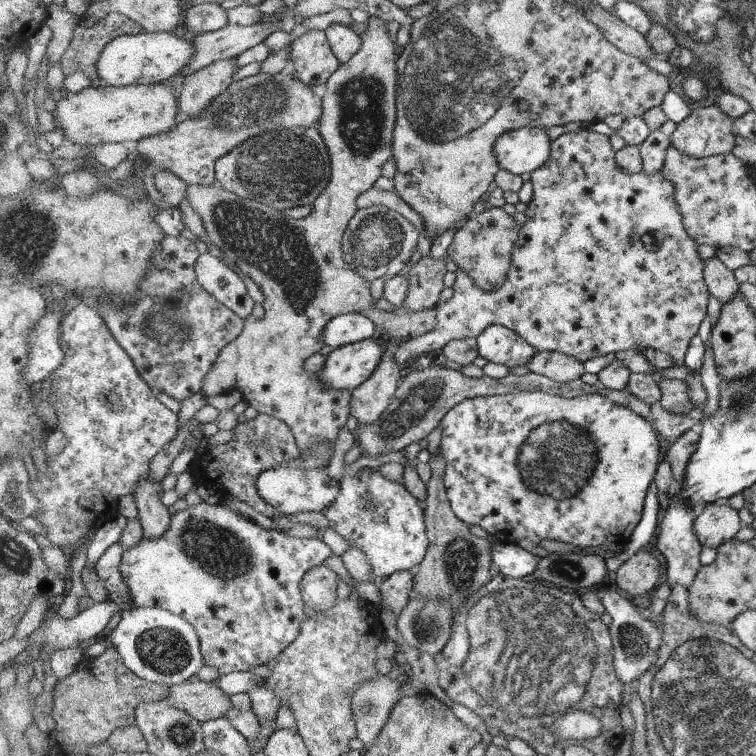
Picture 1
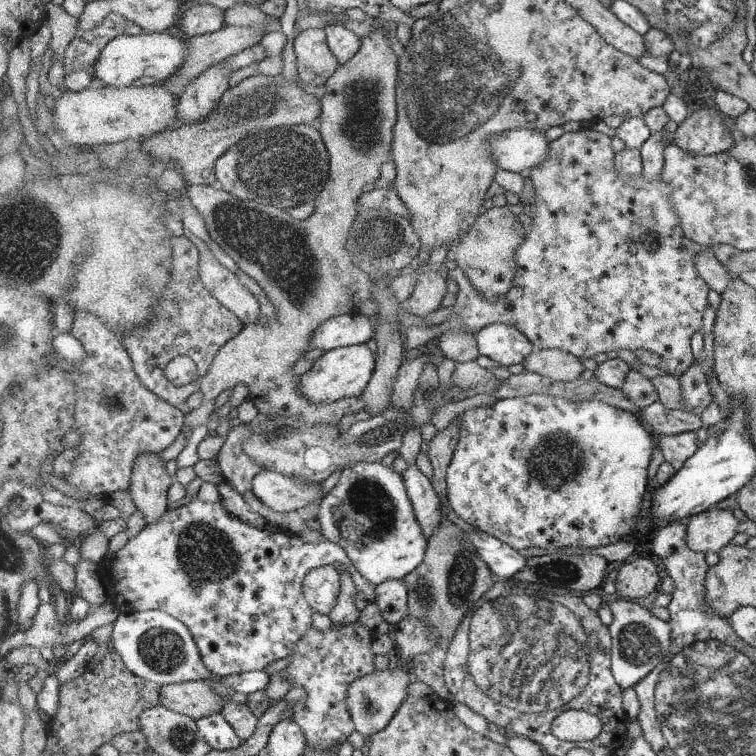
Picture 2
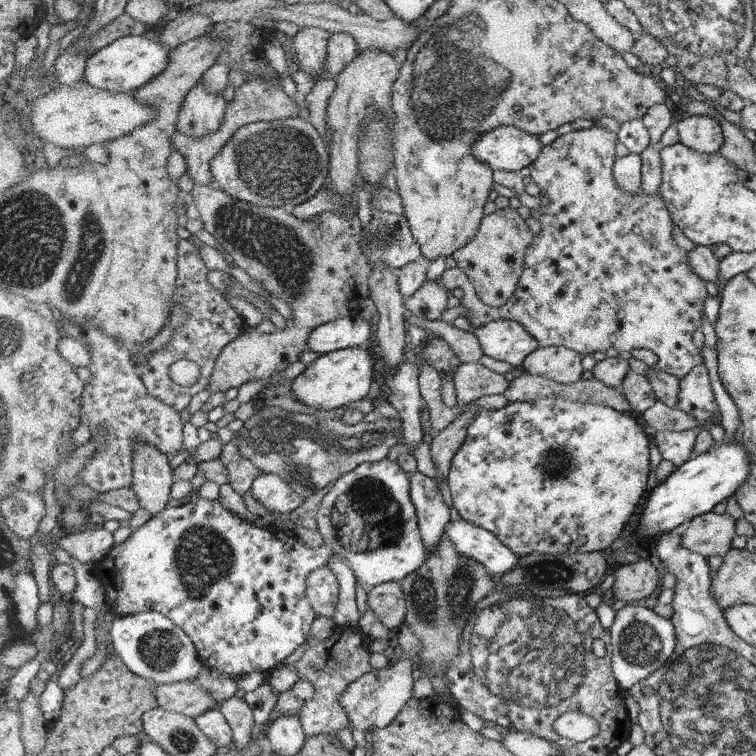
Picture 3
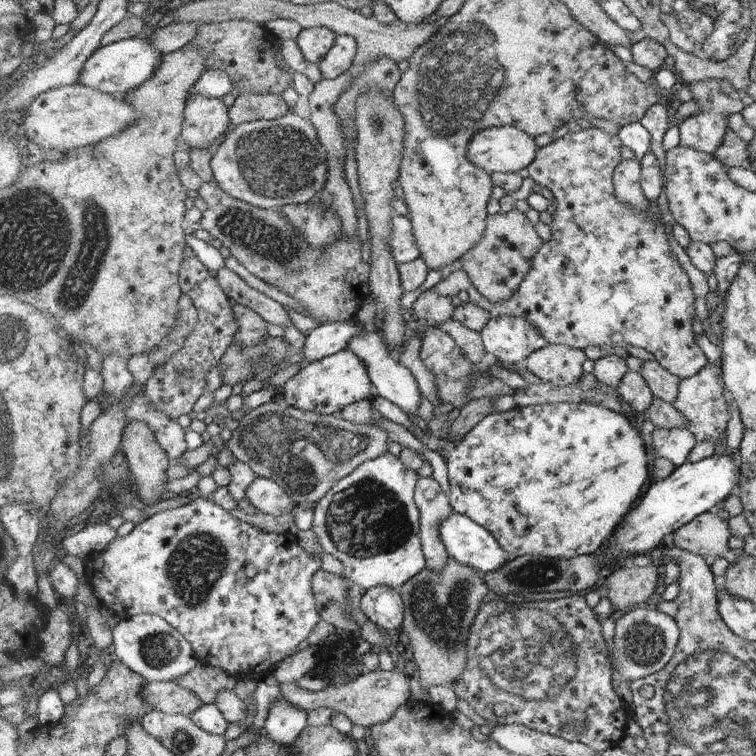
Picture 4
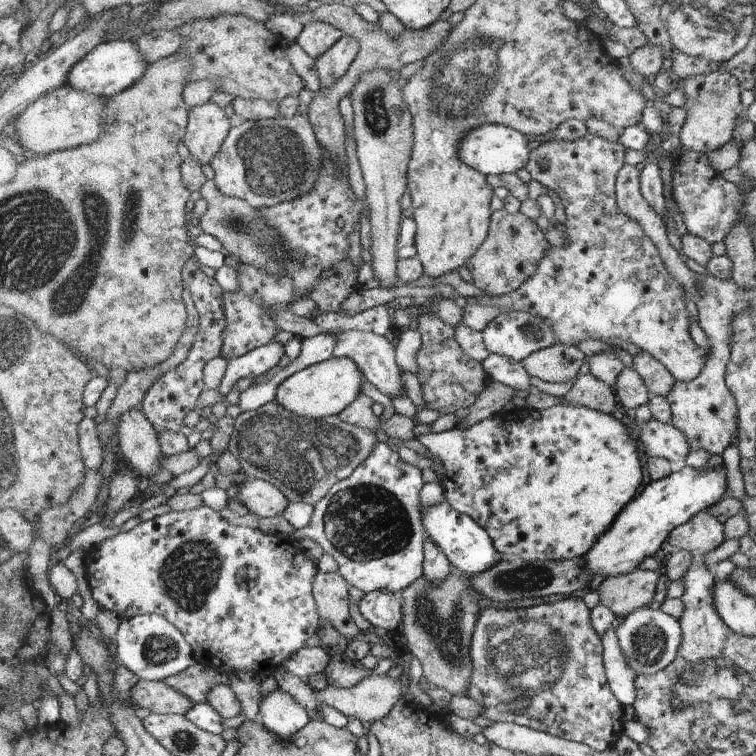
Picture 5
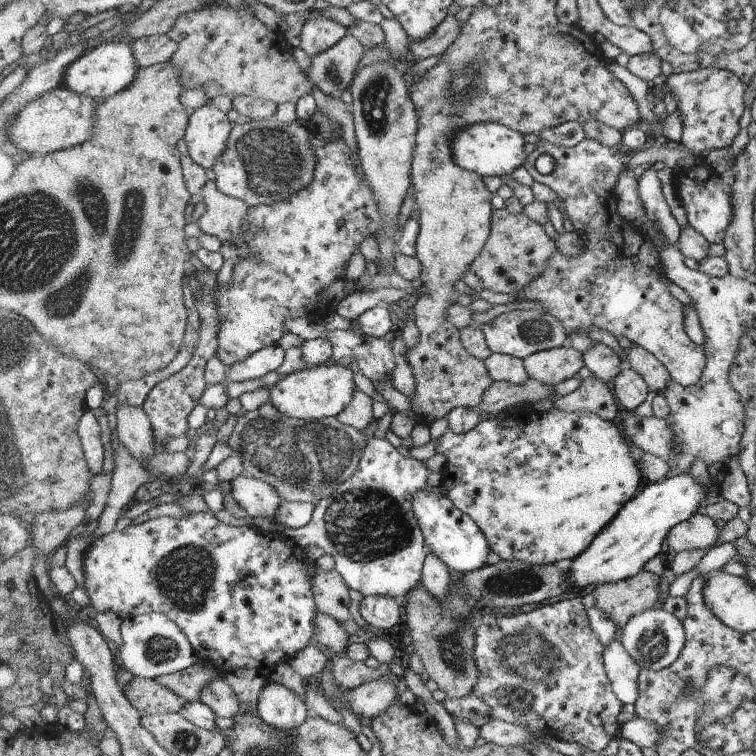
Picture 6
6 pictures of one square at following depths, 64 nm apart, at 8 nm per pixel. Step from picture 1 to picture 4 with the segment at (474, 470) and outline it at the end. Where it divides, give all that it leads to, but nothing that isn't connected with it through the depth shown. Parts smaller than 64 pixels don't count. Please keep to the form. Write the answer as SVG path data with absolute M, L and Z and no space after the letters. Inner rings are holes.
M560 400L557 403L541 403L538 405L527 405L526 407L516 406L512 410L508 410L508 412L495 412L493 411L490 415L487 415L484 419L481 419L469 432L466 436L461 437L460 441L454 443L451 439L448 439L447 436L444 436L442 440L439 439L439 434L428 434L422 433L418 426L412 426L410 428L410 432L414 434L416 438L421 439L424 445L431 449L432 451L437 451L444 457L446 466L448 467L448 479L450 481L450 494L447 496L448 503L451 505L454 513L459 513L462 515L467 515L470 520L476 522L476 524L481 525L484 529L488 529L490 533L496 538L497 542L501 545L501 548L511 556L511 558L522 557L525 555L535 555L536 557L549 557L552 558L564 558L570 559L574 556L579 555L592 555L593 553L598 552L600 548L610 538L617 532L617 529L623 524L625 517L629 515L634 506L634 502L640 498L640 492L642 492L642 488L644 488L644 484L646 484L646 480L648 480L648 476L652 476L652 474L648 474L648 454L646 454L646 448L644 448L644 440L642 440L642 436L638 434L638 430L628 422L628 418L626 416L622 416L622 414L616 414L612 410L608 410L608 408L604 408L604 406L596 406L594 404L586 404L584 402L581 403L573 403L570 400Z

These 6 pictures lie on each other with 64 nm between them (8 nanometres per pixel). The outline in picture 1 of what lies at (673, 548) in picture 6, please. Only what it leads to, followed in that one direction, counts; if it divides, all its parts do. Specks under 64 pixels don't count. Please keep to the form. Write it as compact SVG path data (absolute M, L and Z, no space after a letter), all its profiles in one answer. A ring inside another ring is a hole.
M725 501L706 505L694 520L692 532L701 547L717 549L732 540L741 527L738 511Z

